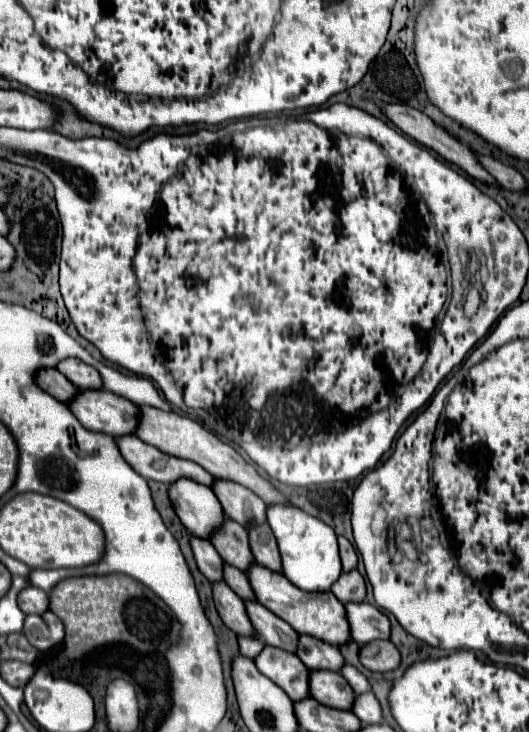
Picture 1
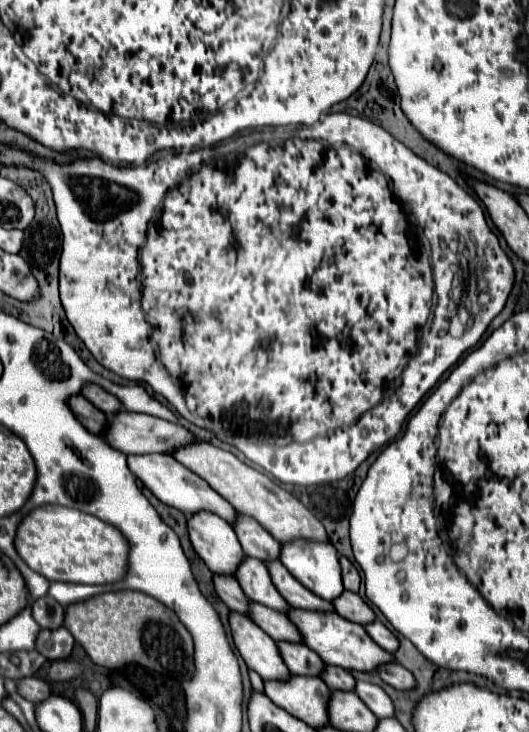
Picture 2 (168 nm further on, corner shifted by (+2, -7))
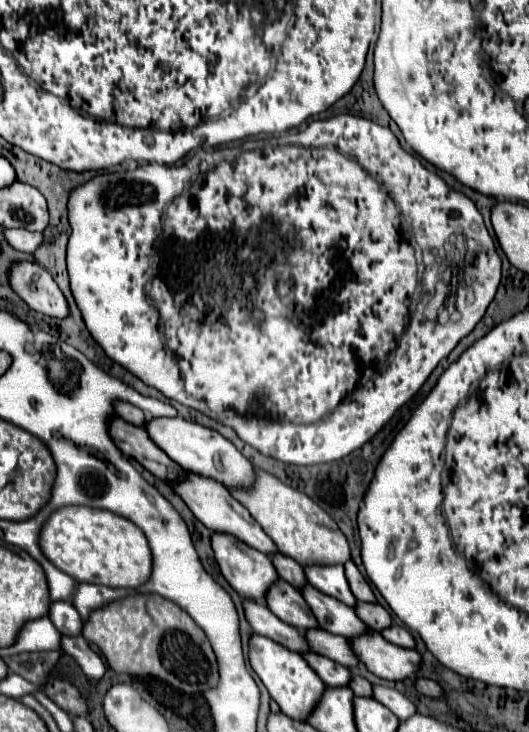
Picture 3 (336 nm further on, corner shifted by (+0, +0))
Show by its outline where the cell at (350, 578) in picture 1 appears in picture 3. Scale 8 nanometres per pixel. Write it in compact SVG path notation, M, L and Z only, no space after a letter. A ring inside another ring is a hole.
M356 602L354 612L356 612L356 616L360 616L360 620L364 624L370 624L370 628L374 628L378 632L392 624L390 614L376 602Z

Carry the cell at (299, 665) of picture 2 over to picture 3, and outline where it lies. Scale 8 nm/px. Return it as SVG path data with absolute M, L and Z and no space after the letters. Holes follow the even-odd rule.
M304 652L302 658L310 664L310 668L320 676L320 680L328 686L348 686L352 674L346 666L342 664L334 664L334 660L322 656L322 654L314 654L314 652Z

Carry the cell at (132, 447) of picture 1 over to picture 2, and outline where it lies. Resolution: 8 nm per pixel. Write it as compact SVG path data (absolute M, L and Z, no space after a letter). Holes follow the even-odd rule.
M130 455L128 457L128 467L162 503L182 511L184 515L194 515L198 511L210 511L210 513L216 513L218 517L222 517L224 521L228 521L230 525L234 525L236 519L238 519L238 513L234 511L234 507L224 497L220 497L202 477L198 477L196 473L186 469L174 457L166 457L166 455Z

